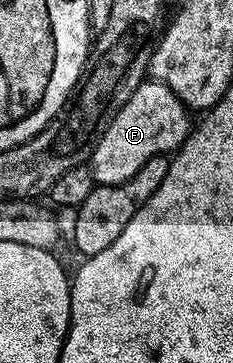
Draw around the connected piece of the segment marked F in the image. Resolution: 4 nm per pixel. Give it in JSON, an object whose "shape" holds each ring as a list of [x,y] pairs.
{"shape":[[[143,80],[136,94],[124,102],[120,114],[112,118],[108,130],[104,130],[100,142],[96,142],[96,150],[90,155],[88,163],[95,185],[116,186],[128,182],[128,178],[132,178],[136,170],[148,162],[148,158],[177,152],[192,131],[189,115],[191,113],[186,105],[176,94],[172,94],[172,90],[168,90],[168,86],[158,80]]]}

